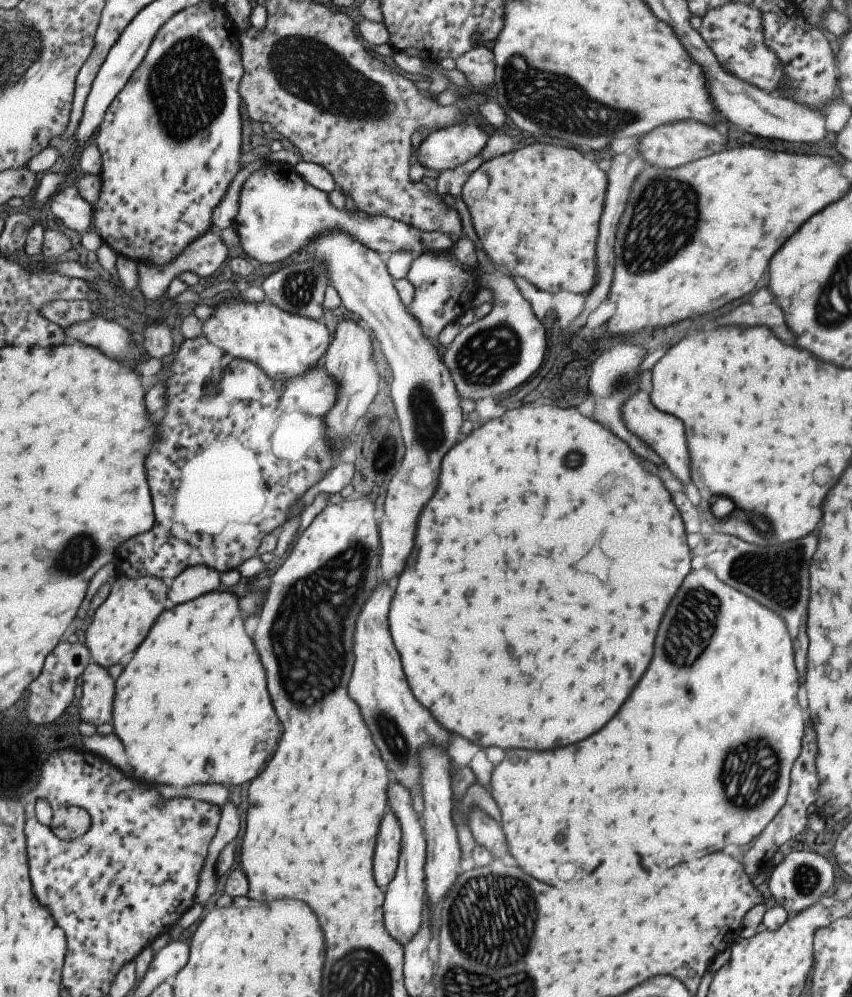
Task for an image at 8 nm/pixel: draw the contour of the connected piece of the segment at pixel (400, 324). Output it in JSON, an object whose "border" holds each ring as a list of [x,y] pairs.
{"border":[[[325,230],[309,245],[306,251],[325,264],[327,280],[337,292],[340,304],[352,312],[379,342],[389,370],[386,384],[401,424],[405,454],[401,468],[388,484],[378,526],[381,547],[378,572],[380,581],[388,584],[389,579],[397,578],[403,570],[403,562],[413,544],[415,520],[435,490],[435,476],[441,458],[457,442],[464,421],[459,408],[460,399],[451,374],[441,364],[435,347],[423,336],[417,320],[408,314],[408,308],[399,300],[384,257],[341,230]]]}

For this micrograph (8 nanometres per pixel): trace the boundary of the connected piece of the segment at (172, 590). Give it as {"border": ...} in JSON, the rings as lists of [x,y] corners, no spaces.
{"border":[[[203,564],[187,566],[173,578],[171,586],[167,588],[167,598],[173,604],[181,604],[207,592],[215,592],[221,584],[219,575],[213,568],[207,568]]]}

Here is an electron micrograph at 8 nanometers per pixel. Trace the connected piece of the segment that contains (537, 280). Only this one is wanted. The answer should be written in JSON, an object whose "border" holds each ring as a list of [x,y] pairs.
{"border":[[[535,142],[496,157],[489,156],[467,176],[459,196],[479,236],[481,250],[485,250],[495,264],[505,266],[511,274],[525,278],[535,288],[550,294],[557,290],[583,294],[593,288],[597,278],[595,244],[605,188],[607,176],[593,160],[581,156],[572,147]]]}

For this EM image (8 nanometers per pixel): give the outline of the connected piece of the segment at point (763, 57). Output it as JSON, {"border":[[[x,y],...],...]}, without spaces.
{"border":[[[729,2],[721,8],[713,8],[703,16],[698,33],[725,72],[765,92],[775,93],[779,88],[789,88],[781,62],[763,44],[761,12],[757,8],[743,2]]]}

